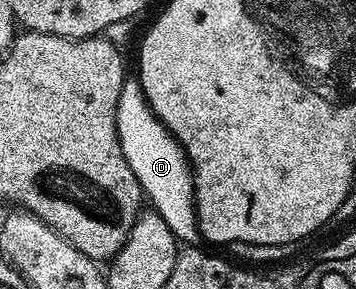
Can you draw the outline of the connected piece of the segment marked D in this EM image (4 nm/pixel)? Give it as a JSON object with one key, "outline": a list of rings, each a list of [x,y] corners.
{"outline":[[[132,74],[127,75],[122,82],[120,98],[117,100],[117,132],[125,159],[135,172],[142,191],[153,209],[172,229],[179,243],[186,246],[199,245],[202,237],[197,222],[193,171],[189,158],[174,135],[151,109],[143,92],[141,79]]]}

